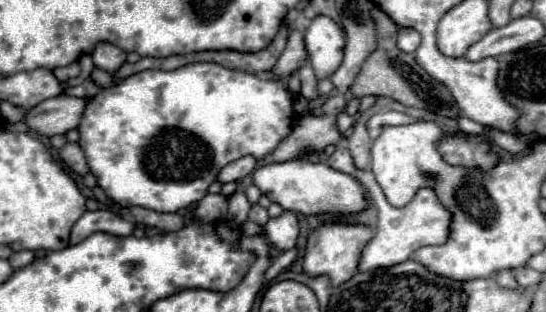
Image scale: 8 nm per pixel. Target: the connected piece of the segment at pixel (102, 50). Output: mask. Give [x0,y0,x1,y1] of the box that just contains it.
[92,44,126,74]

